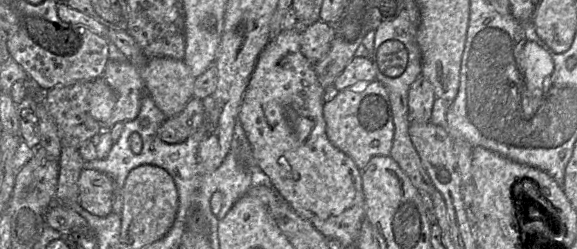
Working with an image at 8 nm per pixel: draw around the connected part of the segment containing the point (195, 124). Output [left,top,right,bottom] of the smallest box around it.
[158,97,205,144]

